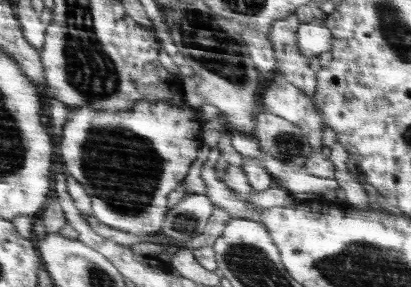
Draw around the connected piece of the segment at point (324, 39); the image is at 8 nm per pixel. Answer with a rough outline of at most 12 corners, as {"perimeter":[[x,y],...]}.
{"perimeter":[[326,21],[299,24],[298,50],[307,58],[330,51]]}

